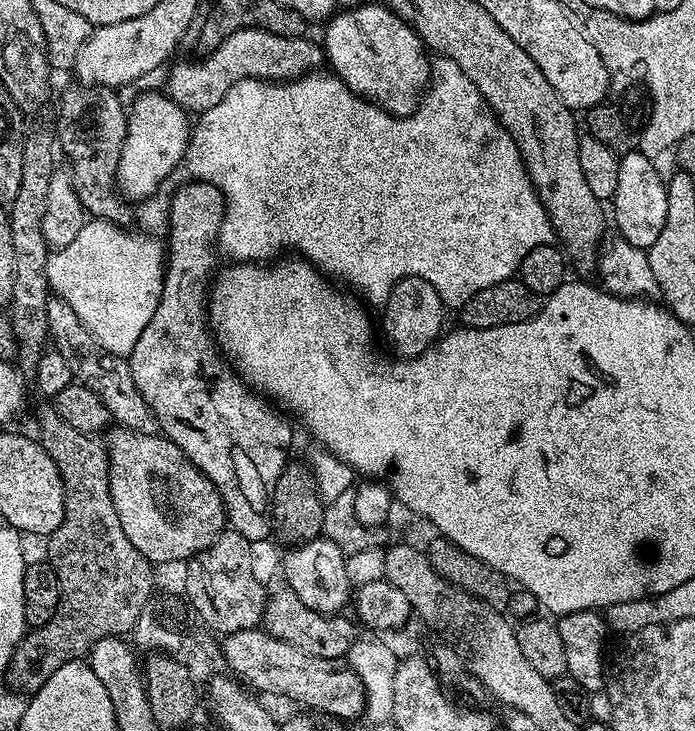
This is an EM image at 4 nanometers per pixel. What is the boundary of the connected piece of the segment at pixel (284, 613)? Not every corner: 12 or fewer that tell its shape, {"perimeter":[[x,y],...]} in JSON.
{"perimeter":[[291,590],[267,597],[263,631],[340,660],[358,638],[347,615],[310,610]]}

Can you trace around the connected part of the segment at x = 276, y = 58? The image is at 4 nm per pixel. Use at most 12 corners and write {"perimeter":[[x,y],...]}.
{"perimeter":[[307,35],[227,36],[171,65],[166,92],[199,114],[240,80],[291,82],[325,63]]}

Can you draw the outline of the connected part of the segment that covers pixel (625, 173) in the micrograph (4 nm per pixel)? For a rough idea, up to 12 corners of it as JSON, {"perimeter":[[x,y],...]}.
{"perimeter":[[623,153],[610,201],[619,239],[645,250],[666,226],[665,177]]}

